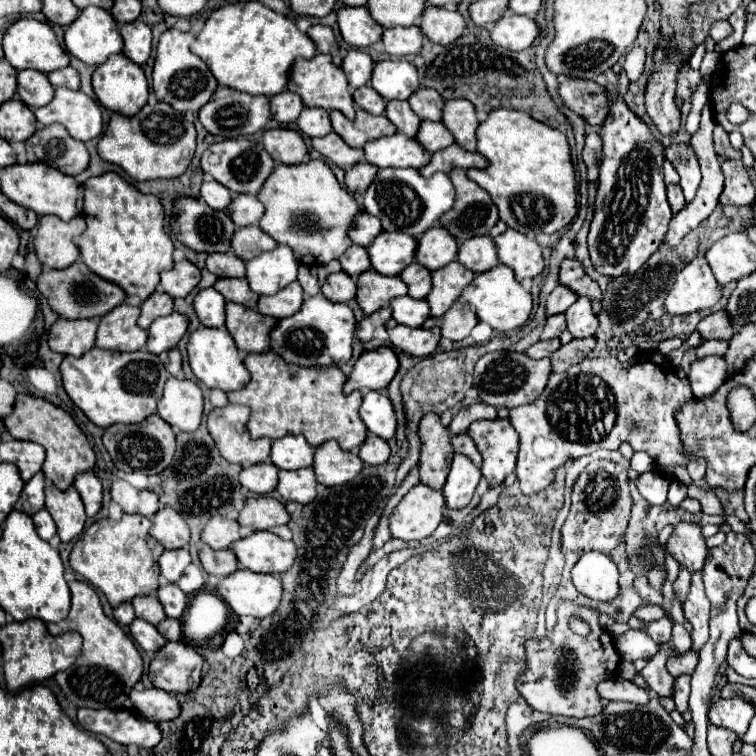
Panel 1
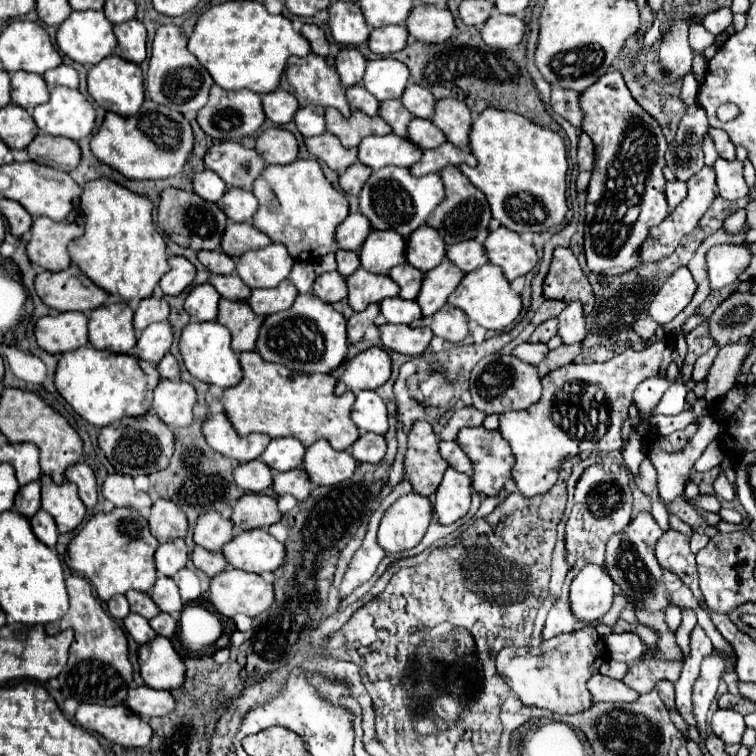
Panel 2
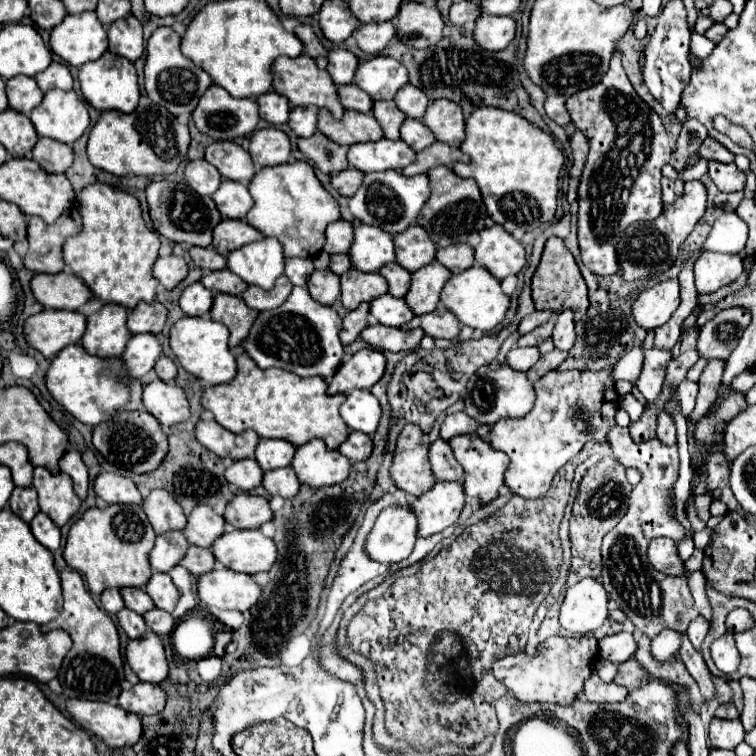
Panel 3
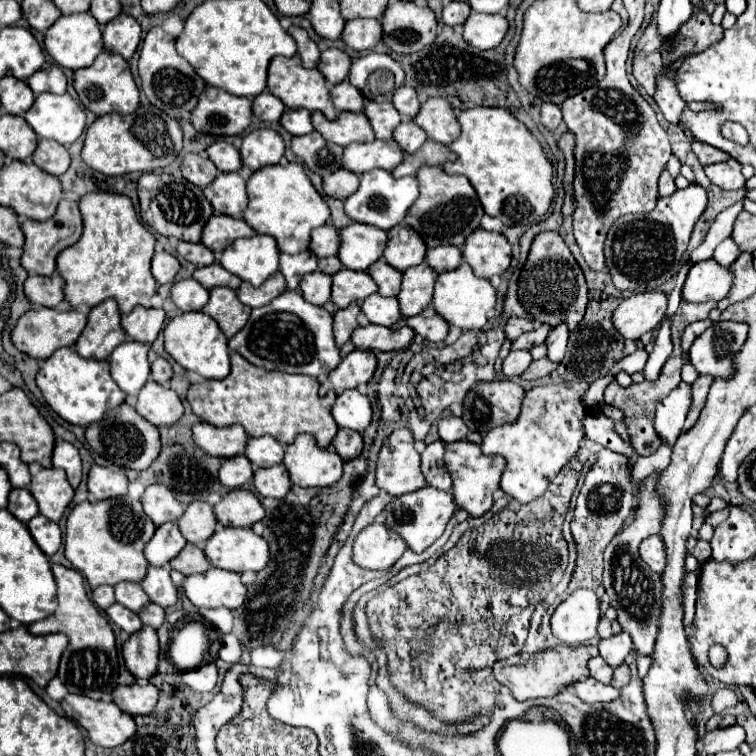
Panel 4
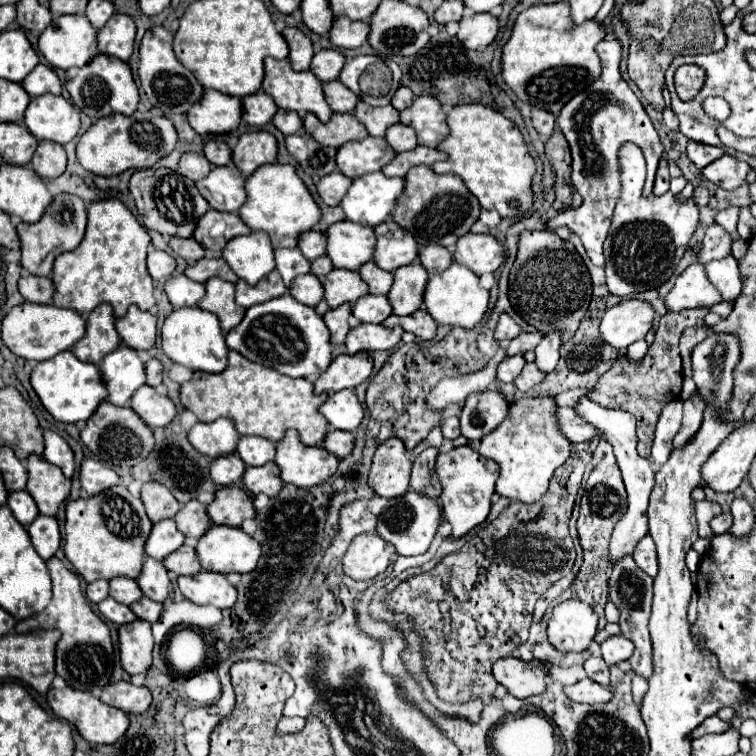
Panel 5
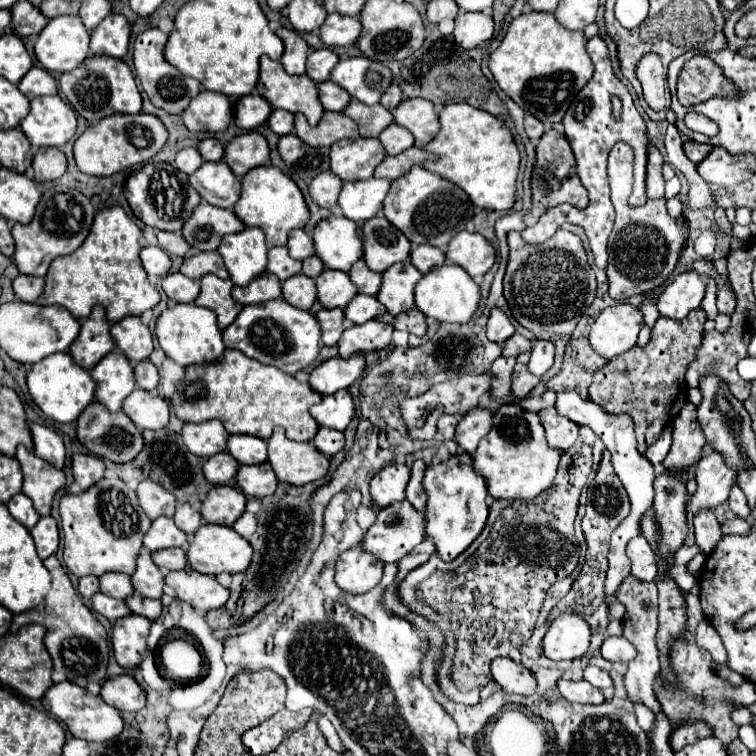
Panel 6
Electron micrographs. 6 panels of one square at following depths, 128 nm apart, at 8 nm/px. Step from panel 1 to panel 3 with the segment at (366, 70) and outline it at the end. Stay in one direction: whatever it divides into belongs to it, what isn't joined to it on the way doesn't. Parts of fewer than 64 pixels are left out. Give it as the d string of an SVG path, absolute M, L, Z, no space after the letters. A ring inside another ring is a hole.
M336 48L328 54L328 72L334 80L334 84L344 86L348 82L352 82L352 76L356 74L356 66L358 66L358 58L344 48Z

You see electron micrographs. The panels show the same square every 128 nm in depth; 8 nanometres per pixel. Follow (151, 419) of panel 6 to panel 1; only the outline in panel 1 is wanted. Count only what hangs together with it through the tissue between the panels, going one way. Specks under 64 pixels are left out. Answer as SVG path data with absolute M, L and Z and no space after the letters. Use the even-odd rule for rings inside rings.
M168 378L164 386L164 396L158 402L158 414L170 426L184 432L192 432L200 426L204 412L202 390L192 380Z

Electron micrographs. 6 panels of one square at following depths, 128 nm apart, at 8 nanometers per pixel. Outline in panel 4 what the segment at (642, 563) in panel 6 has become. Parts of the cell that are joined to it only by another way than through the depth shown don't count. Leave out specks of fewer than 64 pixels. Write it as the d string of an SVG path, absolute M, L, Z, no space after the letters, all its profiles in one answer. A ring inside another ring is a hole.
M650 536L648 540L644 540L640 544L640 556L642 560L654 570L654 572L664 572L664 542L660 540L660 536Z

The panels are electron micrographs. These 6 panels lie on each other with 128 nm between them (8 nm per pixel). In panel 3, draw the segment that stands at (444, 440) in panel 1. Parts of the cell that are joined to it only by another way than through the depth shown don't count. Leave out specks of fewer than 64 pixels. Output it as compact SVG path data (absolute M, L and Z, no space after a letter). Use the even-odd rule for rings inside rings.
M406 424L398 436L390 476L400 490L412 496L422 496L436 482L428 462L428 446L416 424Z

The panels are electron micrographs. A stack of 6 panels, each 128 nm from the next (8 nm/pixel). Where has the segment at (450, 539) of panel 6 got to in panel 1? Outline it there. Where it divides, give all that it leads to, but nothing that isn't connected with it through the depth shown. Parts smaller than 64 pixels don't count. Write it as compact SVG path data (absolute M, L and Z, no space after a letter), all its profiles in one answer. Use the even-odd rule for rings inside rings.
M478 420L468 428L468 434L484 458L482 476L490 486L502 484L514 472L518 454L518 436L510 420Z

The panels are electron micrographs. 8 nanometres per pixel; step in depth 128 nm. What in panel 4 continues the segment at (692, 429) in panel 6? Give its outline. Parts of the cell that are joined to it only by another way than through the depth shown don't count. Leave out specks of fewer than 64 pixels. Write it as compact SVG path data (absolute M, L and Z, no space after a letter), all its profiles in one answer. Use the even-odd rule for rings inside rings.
M698 376L698 380L692 384L692 408L690 408L690 412L688 412L688 418L686 418L686 422L684 422L682 432L690 430L690 428L696 424L698 414L700 414L700 410L702 410L704 404L706 404L706 396L708 396L708 390L710 390L712 382L714 382L712 376Z

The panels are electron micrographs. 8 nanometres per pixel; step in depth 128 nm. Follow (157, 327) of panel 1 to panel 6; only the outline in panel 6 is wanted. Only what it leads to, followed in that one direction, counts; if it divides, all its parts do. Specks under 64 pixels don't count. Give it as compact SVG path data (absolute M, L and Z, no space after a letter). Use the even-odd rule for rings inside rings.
M120 350L106 354L90 374L96 382L96 400L112 412L118 412L124 398L136 388L134 366Z

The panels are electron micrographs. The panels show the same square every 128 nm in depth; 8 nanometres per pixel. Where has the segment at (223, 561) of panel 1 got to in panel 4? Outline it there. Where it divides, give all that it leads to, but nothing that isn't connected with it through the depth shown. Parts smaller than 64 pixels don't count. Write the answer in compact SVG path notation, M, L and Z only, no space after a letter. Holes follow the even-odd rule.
M186 544L186 548L170 562L170 566L180 570L184 576L190 576L190 574L206 572L210 568L210 562L196 544Z

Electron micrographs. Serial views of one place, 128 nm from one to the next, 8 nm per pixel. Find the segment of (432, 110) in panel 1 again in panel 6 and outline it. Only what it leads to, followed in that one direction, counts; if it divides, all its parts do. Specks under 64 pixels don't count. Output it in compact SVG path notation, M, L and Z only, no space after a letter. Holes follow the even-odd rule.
M392 84L390 88L388 88L388 92L382 96L382 100L380 100L380 104L386 108L386 110L394 110L400 102L402 102L402 92L400 92L400 86L398 84Z

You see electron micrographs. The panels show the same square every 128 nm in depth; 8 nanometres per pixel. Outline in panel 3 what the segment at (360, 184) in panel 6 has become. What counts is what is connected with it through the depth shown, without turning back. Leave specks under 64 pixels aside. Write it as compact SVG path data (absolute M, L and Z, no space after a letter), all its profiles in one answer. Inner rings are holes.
M398 170L370 172L364 176L364 182L358 188L358 192L350 198L350 210L354 218L360 220L362 224L376 224L378 228L384 228L390 234L400 234L416 220L420 208L428 202L428 196L430 186L426 174L406 178Z

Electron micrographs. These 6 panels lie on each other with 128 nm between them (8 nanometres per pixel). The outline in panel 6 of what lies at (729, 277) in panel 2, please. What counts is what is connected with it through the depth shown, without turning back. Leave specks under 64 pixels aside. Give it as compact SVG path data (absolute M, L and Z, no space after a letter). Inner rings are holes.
M690 270L680 276L672 284L666 286L666 290L658 298L658 310L666 318L684 318L690 310L698 308L706 294L706 282L704 278Z

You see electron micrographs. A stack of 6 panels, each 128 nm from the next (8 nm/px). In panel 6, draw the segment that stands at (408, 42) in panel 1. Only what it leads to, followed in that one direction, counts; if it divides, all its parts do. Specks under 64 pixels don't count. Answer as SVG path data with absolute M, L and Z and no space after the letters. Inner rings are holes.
M328 14L326 22L320 28L320 38L326 46L352 46L362 32L358 18Z

